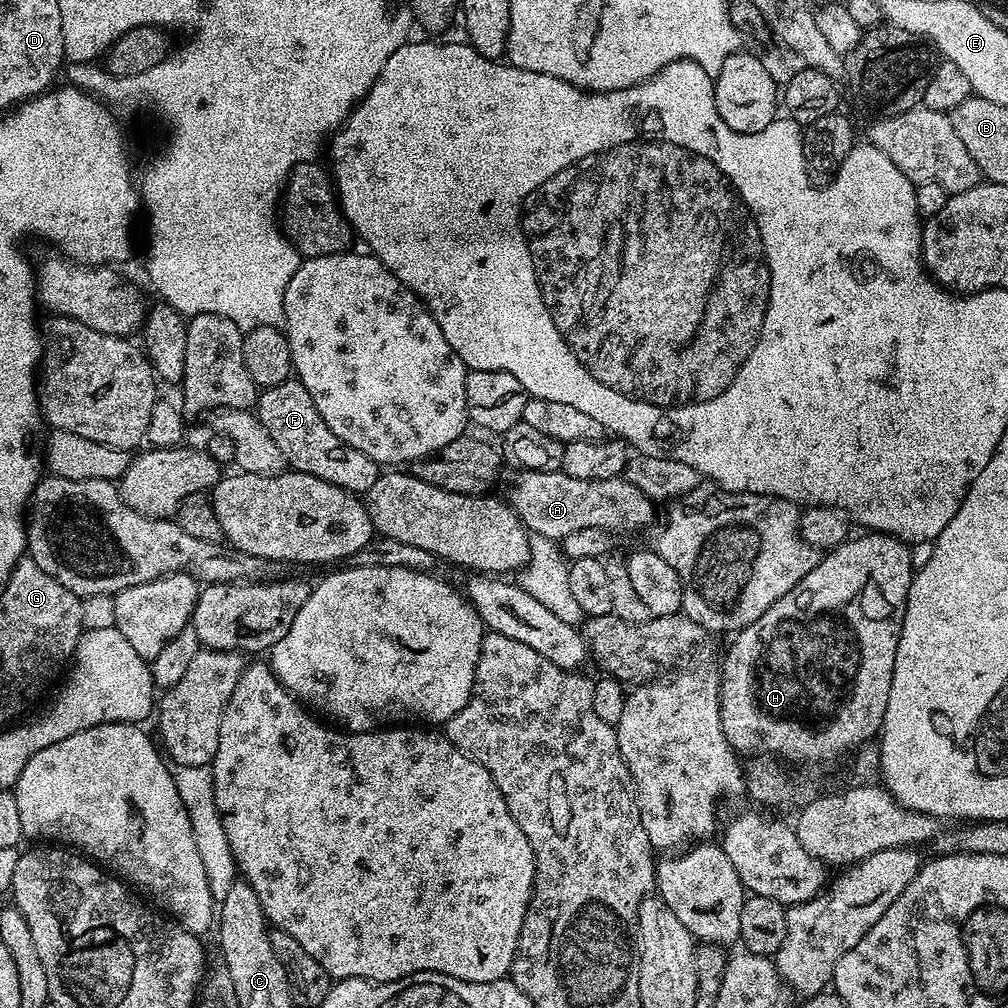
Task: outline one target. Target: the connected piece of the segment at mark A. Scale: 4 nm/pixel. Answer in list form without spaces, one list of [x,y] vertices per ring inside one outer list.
[[[521,471],[517,476],[520,477],[506,495],[507,503],[529,533],[553,541],[583,528],[603,528],[609,534],[636,532],[656,516],[651,497],[638,490],[638,486],[631,484],[623,475],[605,480],[583,480],[570,478],[562,471]]]

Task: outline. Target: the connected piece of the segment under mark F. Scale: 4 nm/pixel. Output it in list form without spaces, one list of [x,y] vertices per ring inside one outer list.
[[[289,378],[263,389],[256,397],[254,414],[262,426],[266,426],[270,438],[278,442],[278,450],[282,450],[289,469],[322,478],[322,482],[330,482],[353,494],[368,493],[382,474],[381,465],[362,454],[362,450],[346,446],[346,442],[326,426],[322,414],[318,414],[318,406],[314,406],[314,398],[310,398],[310,390],[298,379]]]

